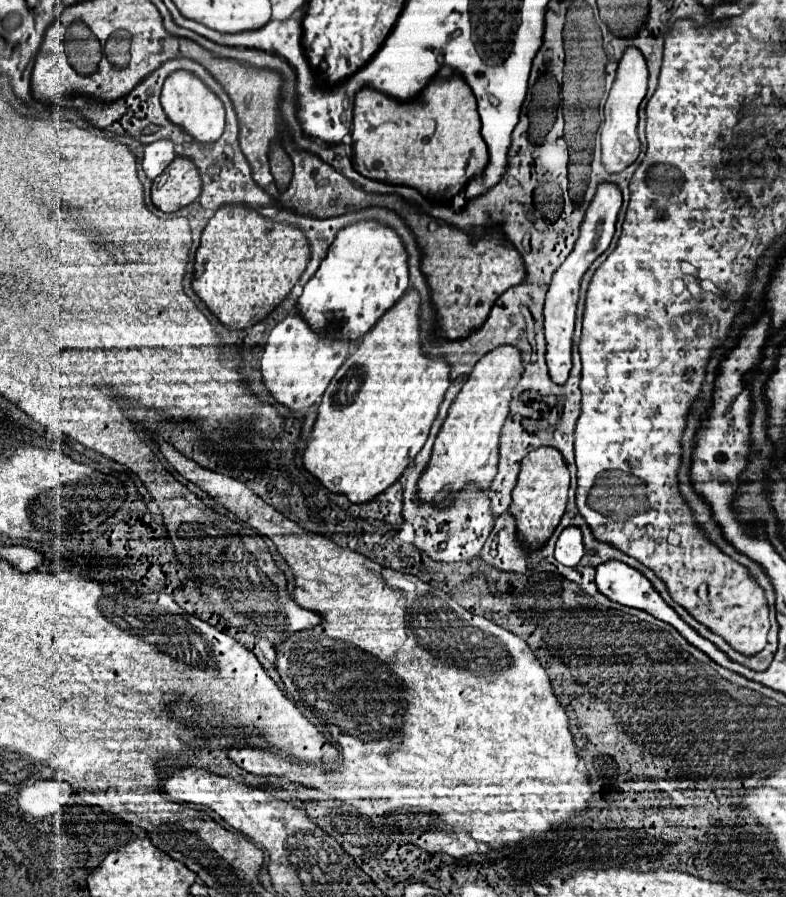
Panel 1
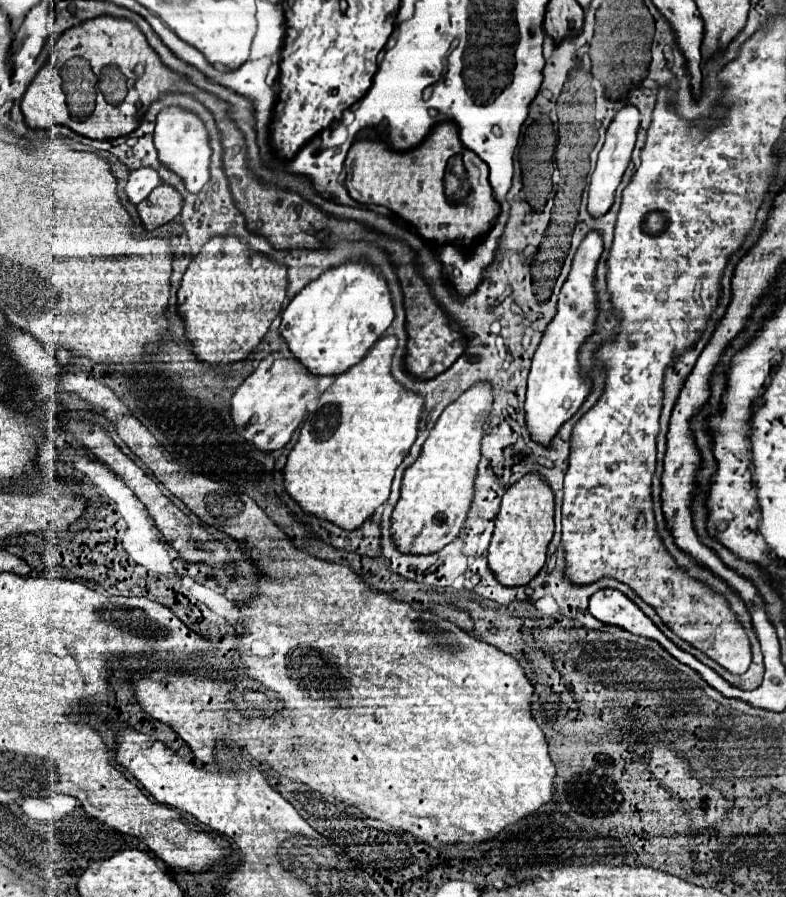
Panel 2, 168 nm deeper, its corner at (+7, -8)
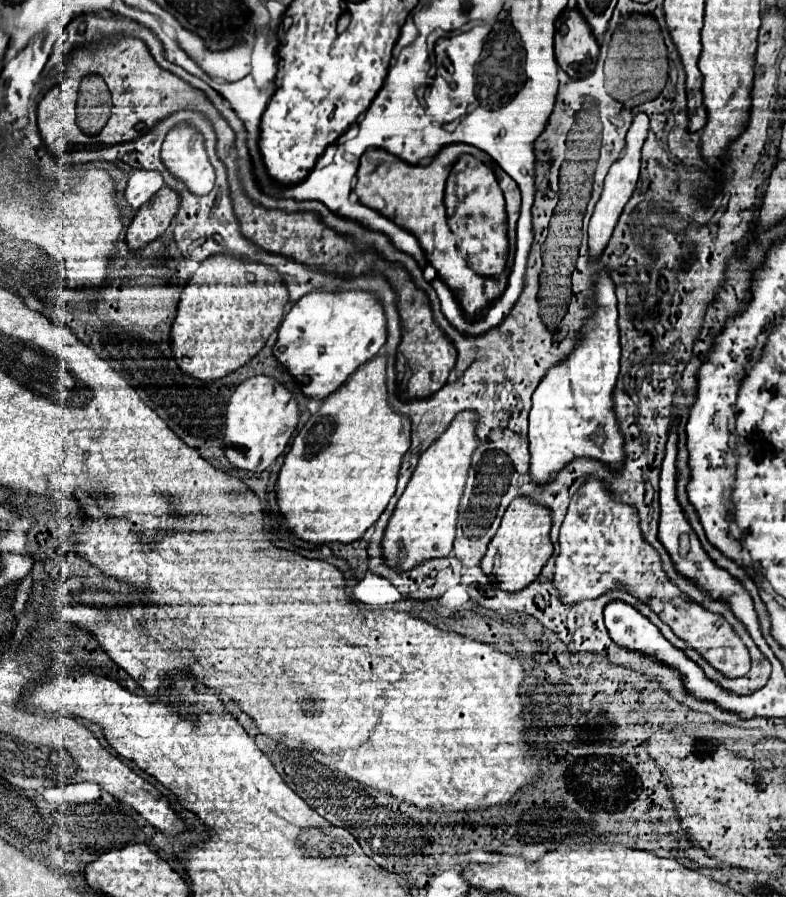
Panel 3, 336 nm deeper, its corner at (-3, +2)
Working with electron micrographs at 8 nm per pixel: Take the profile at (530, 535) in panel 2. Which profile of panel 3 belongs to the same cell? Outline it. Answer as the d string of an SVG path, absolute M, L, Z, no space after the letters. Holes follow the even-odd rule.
M516 498L506 510L500 528L490 540L486 556L480 562L480 568L488 576L488 580L494 580L494 584L504 592L520 592L530 582L534 582L552 556L552 542L548 536L550 526L550 510L542 510L540 506L530 504L528 498Z

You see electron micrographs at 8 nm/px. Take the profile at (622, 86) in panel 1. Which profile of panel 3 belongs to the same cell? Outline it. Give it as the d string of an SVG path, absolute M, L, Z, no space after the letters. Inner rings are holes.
M636 114L628 134L626 134L626 148L622 150L622 158L616 160L606 176L606 182L604 182L604 192L594 208L594 214L590 218L590 224L588 224L588 254L592 260L596 260L598 256L602 256L602 252L606 250L608 242L610 242L610 236L614 232L614 226L624 210L624 206L628 204L628 200L632 198L634 190L636 190L636 182L638 182L638 170L640 170L640 150L642 150L642 144L648 136L648 130L650 130L650 120L646 114Z

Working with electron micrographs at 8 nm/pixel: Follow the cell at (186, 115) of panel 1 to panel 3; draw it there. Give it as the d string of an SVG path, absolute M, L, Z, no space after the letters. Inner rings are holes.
M176 126L166 136L160 158L168 172L182 180L192 194L204 196L212 190L214 168L208 162L202 134L190 130L190 126Z

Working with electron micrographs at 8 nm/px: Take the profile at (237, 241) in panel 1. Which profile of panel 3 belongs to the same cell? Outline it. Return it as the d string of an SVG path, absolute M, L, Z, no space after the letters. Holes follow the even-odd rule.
M224 254L218 258L208 258L184 286L178 302L178 314L170 334L172 356L178 360L178 368L182 374L198 378L200 382L216 382L236 372L264 348L268 336L280 326L286 304L288 290L282 286L278 272L270 270L270 266L262 266L258 262L238 262L236 258Z

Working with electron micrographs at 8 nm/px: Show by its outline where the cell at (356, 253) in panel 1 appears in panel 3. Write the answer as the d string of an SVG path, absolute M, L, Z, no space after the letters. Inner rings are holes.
M314 290L314 294L306 294L306 298L300 298L292 306L292 310L284 316L284 322L278 328L274 356L280 362L280 366L290 376L294 376L306 398L324 400L332 392L336 392L362 364L372 360L382 350L384 342L386 342L386 318L378 298L370 298L370 294L362 294L362 292Z

